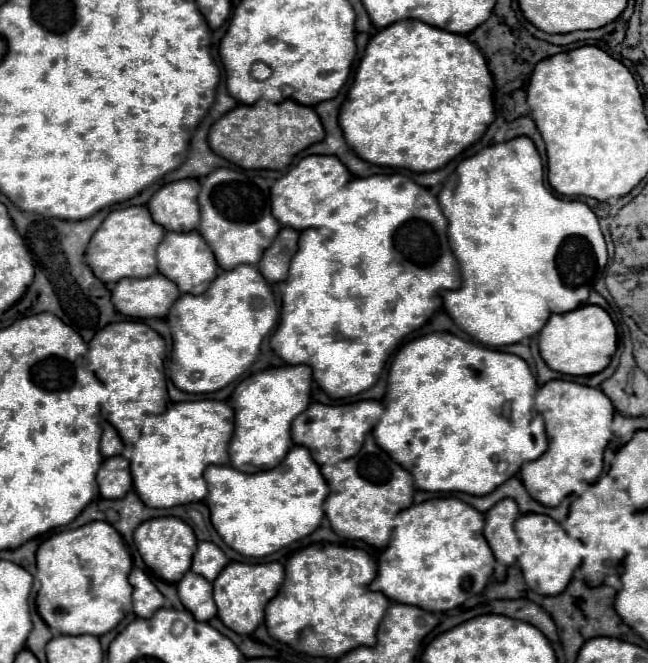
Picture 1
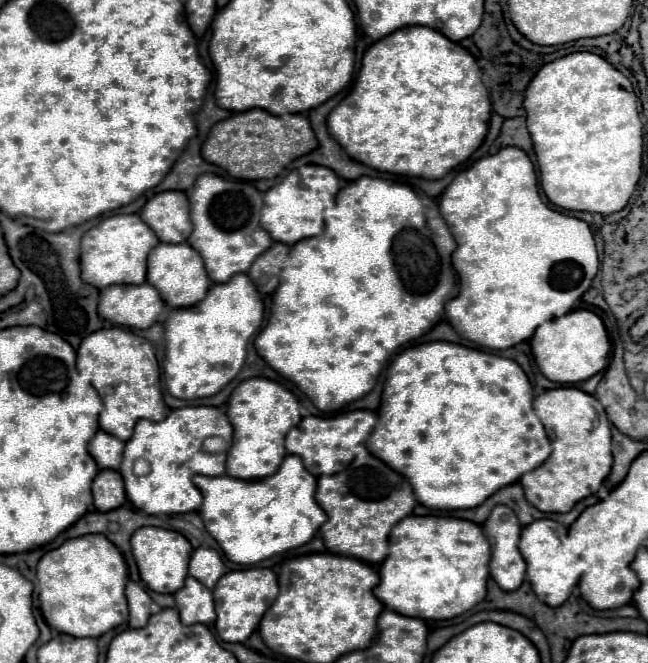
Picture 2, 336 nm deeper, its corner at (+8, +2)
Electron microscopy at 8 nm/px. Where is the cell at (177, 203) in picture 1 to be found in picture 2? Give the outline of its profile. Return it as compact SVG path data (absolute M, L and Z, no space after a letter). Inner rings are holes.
M167 190L155 194L143 206L141 220L159 236L161 242L185 242L191 234L191 218L185 192Z

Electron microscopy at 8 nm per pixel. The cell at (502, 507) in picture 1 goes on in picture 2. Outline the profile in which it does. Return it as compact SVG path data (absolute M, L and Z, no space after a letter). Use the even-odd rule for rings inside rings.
M497 504L483 524L485 536L493 548L491 576L503 590L517 590L521 582L527 581L526 562L519 550L523 527L513 510L503 504Z

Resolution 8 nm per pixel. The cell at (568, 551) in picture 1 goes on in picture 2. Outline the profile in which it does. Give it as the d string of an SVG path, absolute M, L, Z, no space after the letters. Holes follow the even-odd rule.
M551 518L535 520L521 530L519 550L527 562L527 580L531 582L537 598L547 606L561 606L569 598L579 576L583 574L581 558L569 548L567 528Z

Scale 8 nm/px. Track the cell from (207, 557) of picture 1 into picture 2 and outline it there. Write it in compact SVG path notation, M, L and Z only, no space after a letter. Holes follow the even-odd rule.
M197 548L189 562L189 574L195 576L201 584L207 584L207 588L213 588L225 574L225 564L213 548Z

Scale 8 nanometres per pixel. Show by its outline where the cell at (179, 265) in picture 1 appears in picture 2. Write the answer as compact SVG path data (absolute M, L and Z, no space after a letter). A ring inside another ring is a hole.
M157 244L147 258L147 282L159 290L163 300L173 308L185 308L203 300L209 290L209 276L203 266L203 258L189 244Z

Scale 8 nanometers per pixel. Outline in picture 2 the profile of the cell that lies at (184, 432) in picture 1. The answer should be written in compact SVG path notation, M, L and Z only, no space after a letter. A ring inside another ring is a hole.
M185 406L185 408L177 408L171 410L169 416L161 422L153 422L153 420L139 420L139 424L135 424L135 432L131 436L131 440L127 440L125 444L125 452L123 452L123 464L119 468L125 492L127 492L127 500L141 512L147 514L185 514L185 512L193 512L199 510L203 496L199 492L199 488L195 488L193 484L193 476L195 474L205 474L205 476L221 476L225 474L225 452L219 454L209 454L203 450L203 440L211 438L211 436L219 436L225 440L231 440L233 436L233 428L227 420L227 414L215 406ZM137 458L145 458L143 460L143 470L141 476L133 474L133 462Z

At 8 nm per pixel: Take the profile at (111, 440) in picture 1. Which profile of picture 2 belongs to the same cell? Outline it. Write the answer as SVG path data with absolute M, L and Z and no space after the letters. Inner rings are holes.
M99 430L95 434L95 438L91 440L91 456L95 456L95 462L99 464L99 468L111 468L111 470L119 470L121 458L123 458L123 448L125 442Z

